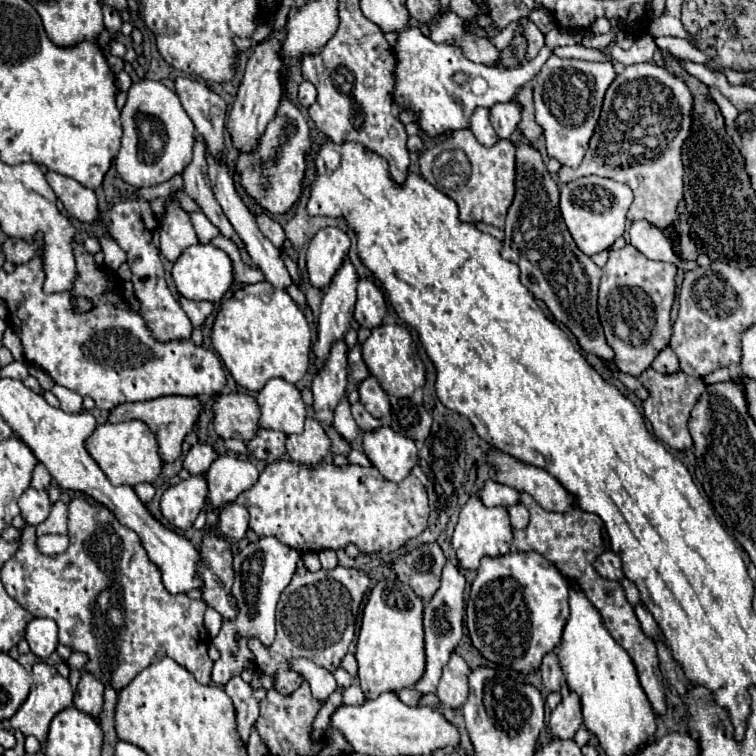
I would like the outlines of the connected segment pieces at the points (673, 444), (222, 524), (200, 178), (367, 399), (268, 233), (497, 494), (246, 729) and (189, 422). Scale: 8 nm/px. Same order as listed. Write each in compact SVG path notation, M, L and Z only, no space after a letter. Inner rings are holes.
M648 368L646 372L640 374L640 382L650 390L650 398L644 400L644 414L652 422L654 434L674 450L684 452L684 450L692 448L692 436L690 436L688 420L690 420L692 408L698 404L700 396L706 392L706 382L702 378L688 376L684 372L662 376L652 368Z
M230 504L230 506L222 508L218 528L230 540L236 540L236 542L244 540L248 528L250 528L248 510L244 506L238 506L238 504Z
M196 140L194 144L194 158L188 164L188 168L184 168L182 178L184 178L184 192L200 206L200 210L206 214L206 218L220 230L220 234L228 240L232 240L238 248L244 248L244 242L240 240L238 232L232 228L232 224L228 222L228 218L224 216L218 200L214 198L212 186L208 182L206 176L206 160L204 160L204 152L206 152L206 144L204 140Z
M368 376L366 380L360 382L358 386L360 392L360 402L362 406L376 418L384 418L390 412L390 402L388 402L388 394L382 390L382 386L378 384L378 380L374 376Z
M264 214L256 216L256 222L258 222L260 230L264 232L264 236L266 236L278 250L282 250L284 240L286 240L286 236L284 236L284 228L282 228L278 222L274 222L270 216L264 216Z
M494 480L486 482L480 498L482 498L482 502L486 506L504 506L504 508L510 508L510 506L520 504L520 492L518 490L514 490L510 486L496 484Z
M240 676L232 678L226 686L224 686L226 694L232 698L234 708L236 708L236 730L238 730L238 738L242 744L248 742L250 730L254 726L254 722L258 720L258 702L252 694L250 684L242 682Z
M160 396L148 402L136 402L136 404L120 404L114 410L110 410L108 414L108 422L118 424L118 422L126 422L126 420L142 420L148 424L148 428L152 428L152 432L158 438L160 444L160 456L164 462L174 462L180 456L180 446L184 442L184 438L192 432L192 428L196 426L200 414L204 412L204 404L196 398L196 396Z

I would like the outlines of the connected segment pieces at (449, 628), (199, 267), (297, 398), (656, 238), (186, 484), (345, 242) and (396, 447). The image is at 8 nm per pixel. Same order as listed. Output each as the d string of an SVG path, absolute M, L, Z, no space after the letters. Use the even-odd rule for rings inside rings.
M450 560L444 564L442 570L442 584L438 588L438 592L432 596L430 602L426 602L424 606L424 632L426 632L426 672L422 676L422 680L414 686L418 692L428 694L428 692L436 692L436 684L440 680L440 672L444 668L444 664L448 662L448 656L452 654L452 650L456 648L456 644L460 642L462 634L464 634L464 626L462 626L462 616L464 616L464 588L466 588L466 578L464 574L458 570L458 566L454 566Z
M196 244L184 250L180 260L174 262L172 278L176 282L178 292L188 300L220 302L224 294L230 290L230 286L234 284L234 266L232 266L230 256L224 250L214 248L212 244Z
M272 378L258 392L256 402L260 406L260 426L268 430L280 430L284 434L300 434L306 420L306 404L296 386L284 378Z
M638 220L630 226L630 244L636 246L646 258L660 260L676 265L684 271L691 271L698 268L694 261L687 261L674 256L670 242L664 238L664 234L652 226L646 220Z
M190 476L162 494L162 516L176 528L192 528L196 516L204 510L208 496L208 482L204 476Z
M322 228L308 246L306 254L306 266L310 282L316 288L326 288L340 268L342 260L348 256L350 250L350 238L340 228Z
M388 426L364 434L364 452L372 466L376 466L378 472L392 482L404 480L418 464L416 444L406 436L392 432Z

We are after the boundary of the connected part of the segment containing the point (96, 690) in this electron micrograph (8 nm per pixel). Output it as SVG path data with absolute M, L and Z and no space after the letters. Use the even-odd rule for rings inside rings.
M84 672L78 688L76 688L76 696L74 696L74 706L86 714L90 714L92 718L98 718L100 710L102 710L102 694L104 694L104 684L98 682L98 678L92 672Z

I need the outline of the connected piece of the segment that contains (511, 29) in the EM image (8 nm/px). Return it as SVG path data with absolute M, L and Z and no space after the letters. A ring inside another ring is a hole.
M510 23L506 28L505 31L500 31L497 34L497 49L502 52L506 47L509 46L510 42L514 38L516 29L516 24ZM505 46L505 48L504 48Z

